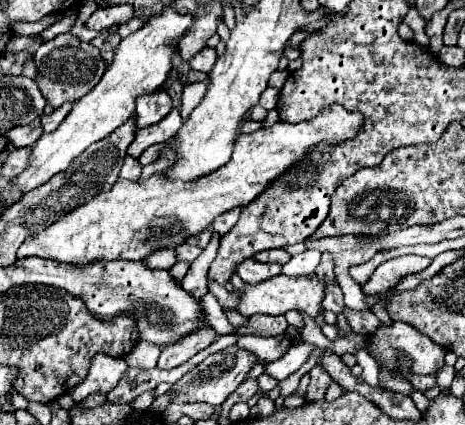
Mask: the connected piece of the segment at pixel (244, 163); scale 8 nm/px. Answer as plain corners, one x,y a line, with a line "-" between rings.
331,105
329,109
323,109
317,117
301,123
275,123
269,129
257,129
253,133
241,133
233,147
233,157
229,163
225,163
221,169
215,169
213,173
199,177
195,181
175,181
167,177
167,173
153,173
145,181
127,181
117,179
111,191
99,193
93,201
73,209
63,219
53,223
51,227
43,229
35,237
29,237
17,251
17,257
43,257
43,259
55,259
61,263
91,263
91,261
111,261
111,259
129,259
129,261
141,261
149,257
151,253
159,249
175,249
177,245
185,243
189,237
201,233
203,229
211,227
215,217
221,213
243,207
249,201
253,201
263,189
269,185
269,181
277,179
289,165
303,159
307,151
313,149
317,143
341,143
349,137
357,135
357,129
361,127
361,115
347,111
343,105

